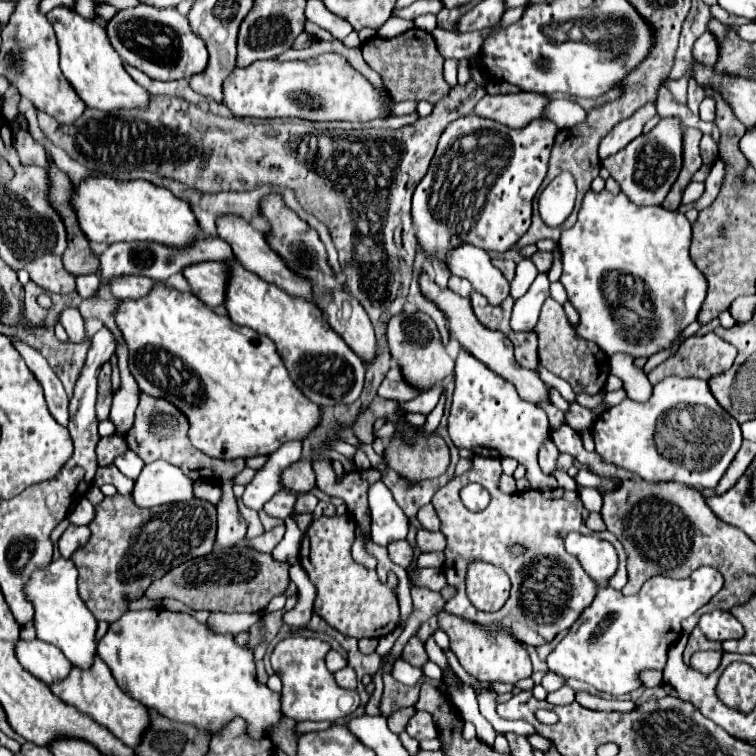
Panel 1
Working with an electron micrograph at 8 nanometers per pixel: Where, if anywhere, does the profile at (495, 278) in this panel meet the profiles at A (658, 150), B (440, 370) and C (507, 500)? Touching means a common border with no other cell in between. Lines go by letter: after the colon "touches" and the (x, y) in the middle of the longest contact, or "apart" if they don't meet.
A: apart
B: apart
C: apart

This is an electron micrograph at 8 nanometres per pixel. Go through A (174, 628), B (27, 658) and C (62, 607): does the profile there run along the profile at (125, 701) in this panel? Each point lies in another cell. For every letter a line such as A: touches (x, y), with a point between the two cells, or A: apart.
A: touches (118, 685)
B: touches (62, 679)
C: touches (86, 669)

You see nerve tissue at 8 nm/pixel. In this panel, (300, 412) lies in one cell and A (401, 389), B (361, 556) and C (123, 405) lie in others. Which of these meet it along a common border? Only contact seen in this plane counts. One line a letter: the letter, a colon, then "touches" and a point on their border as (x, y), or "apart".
A: apart
B: apart
C: touches (131, 371)

